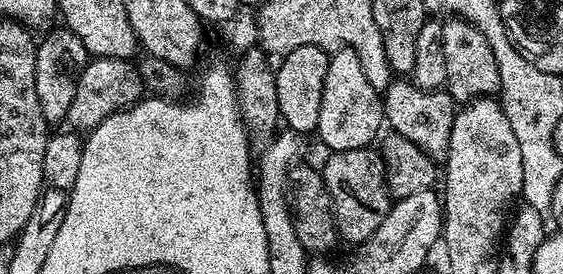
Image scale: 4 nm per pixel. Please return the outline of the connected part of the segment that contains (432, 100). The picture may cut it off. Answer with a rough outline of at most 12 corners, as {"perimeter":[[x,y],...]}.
{"perimeter":[[399,77],[382,92],[386,126],[446,160],[457,104]]}

